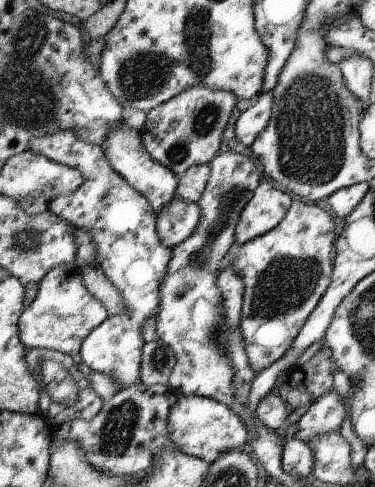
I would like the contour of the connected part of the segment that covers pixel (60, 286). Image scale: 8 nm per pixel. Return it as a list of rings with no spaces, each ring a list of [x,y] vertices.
[[[76,264],[54,267],[40,284],[36,301],[25,308],[21,317],[22,341],[28,349],[50,348],[73,355],[79,368],[90,378],[97,393],[104,401],[109,401],[122,391],[121,384],[113,377],[92,369],[83,357],[85,341],[110,317],[106,305],[100,299],[96,299],[96,295],[92,295],[90,289],[84,285],[84,275]]]

